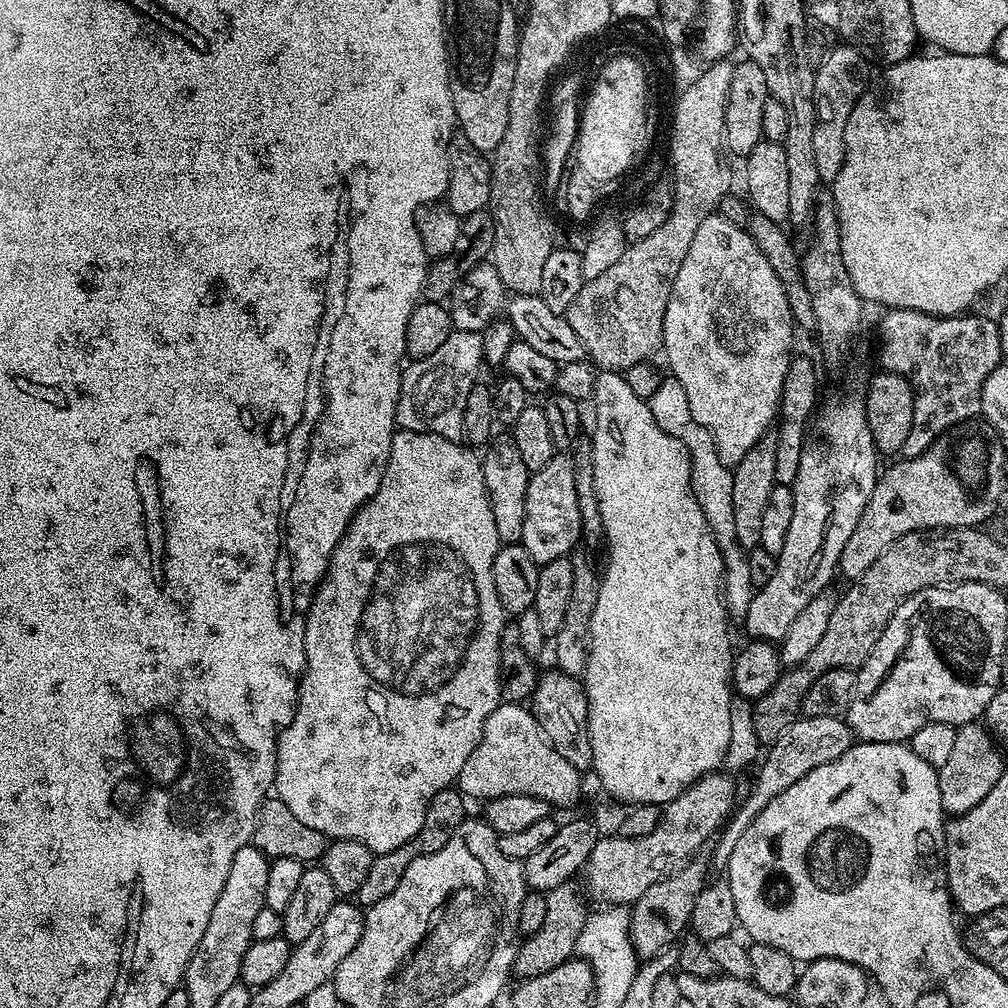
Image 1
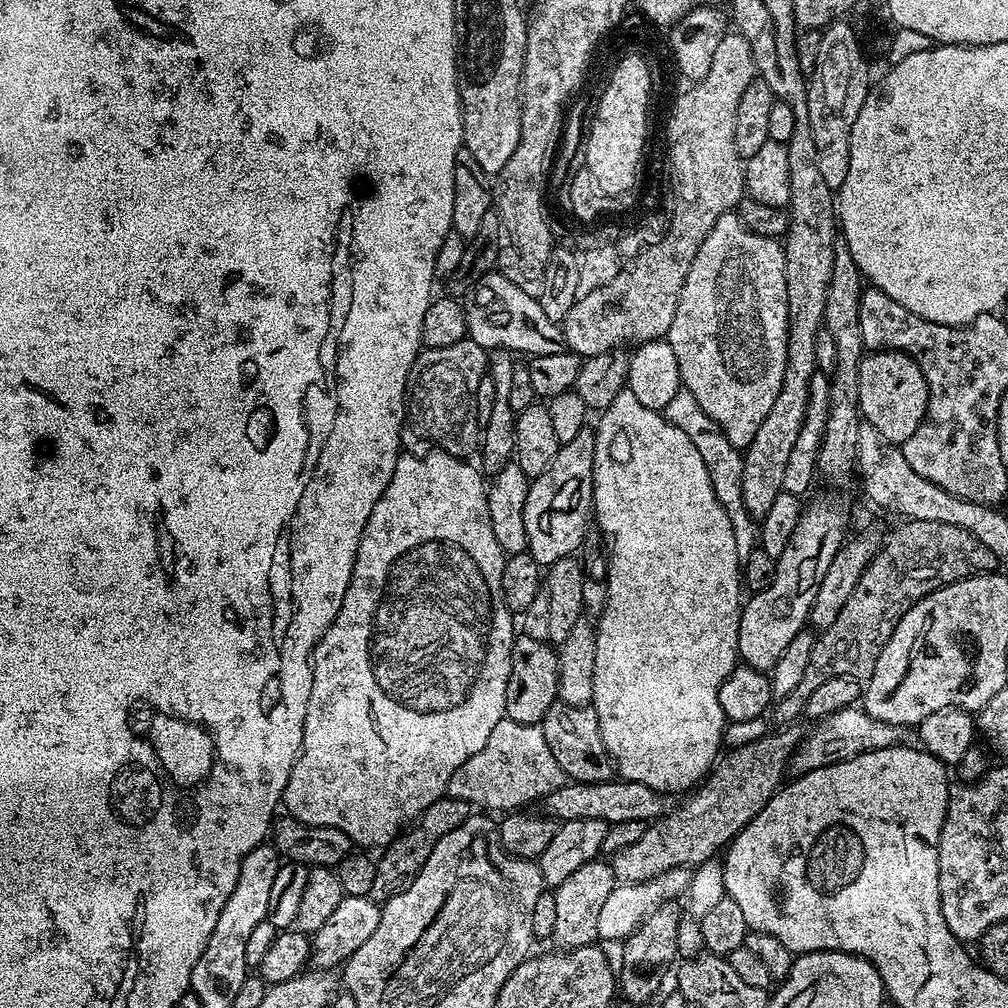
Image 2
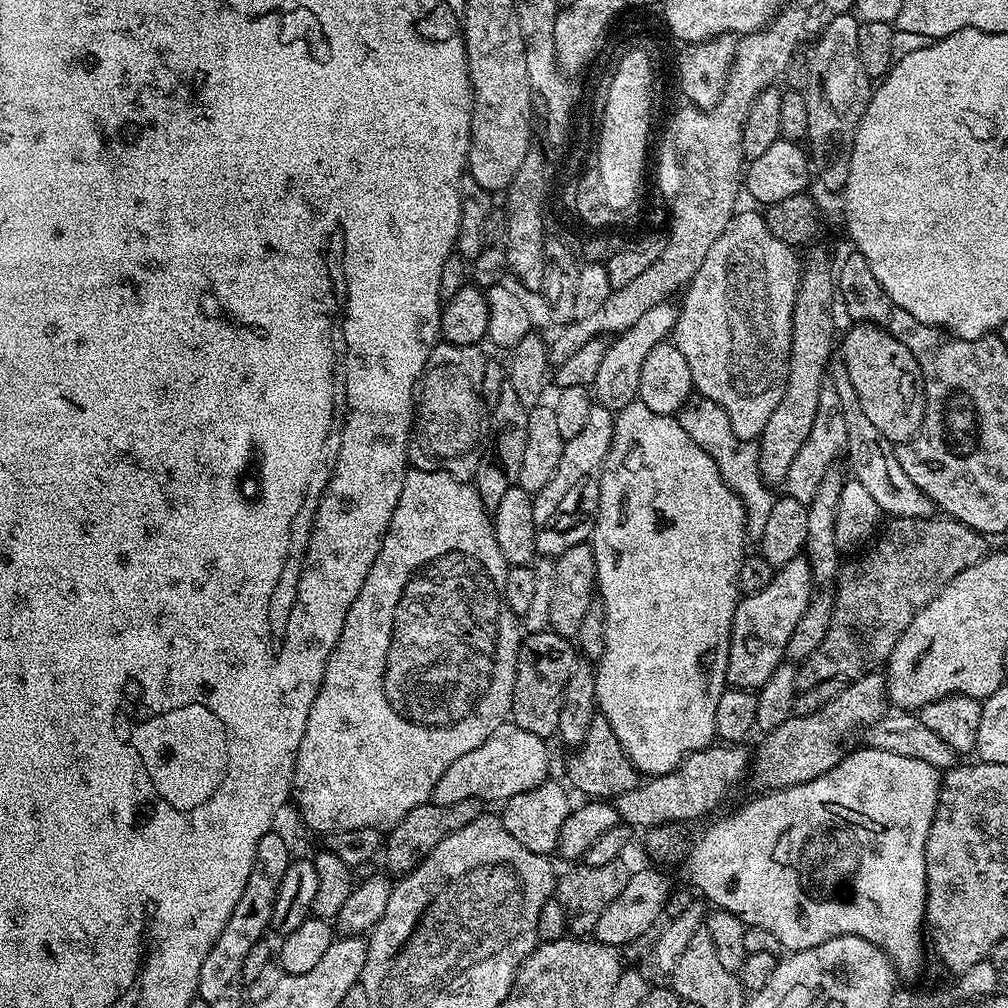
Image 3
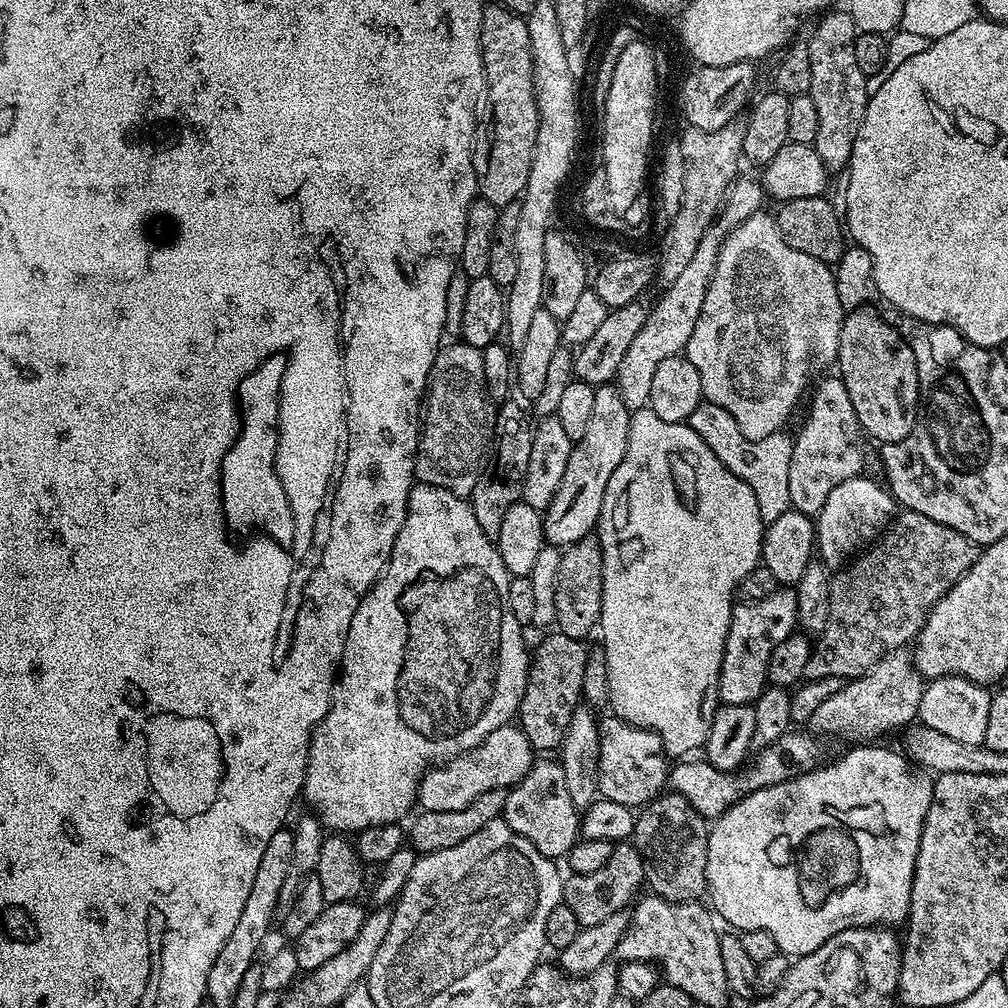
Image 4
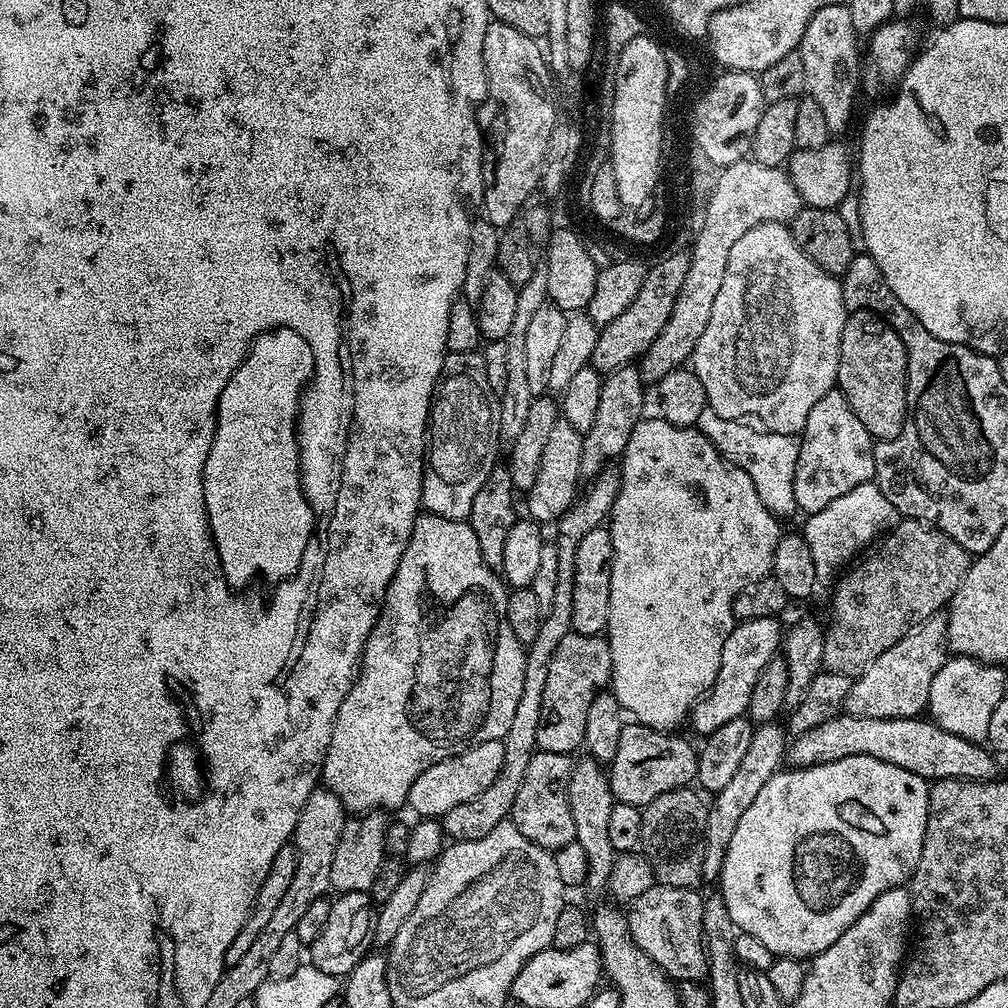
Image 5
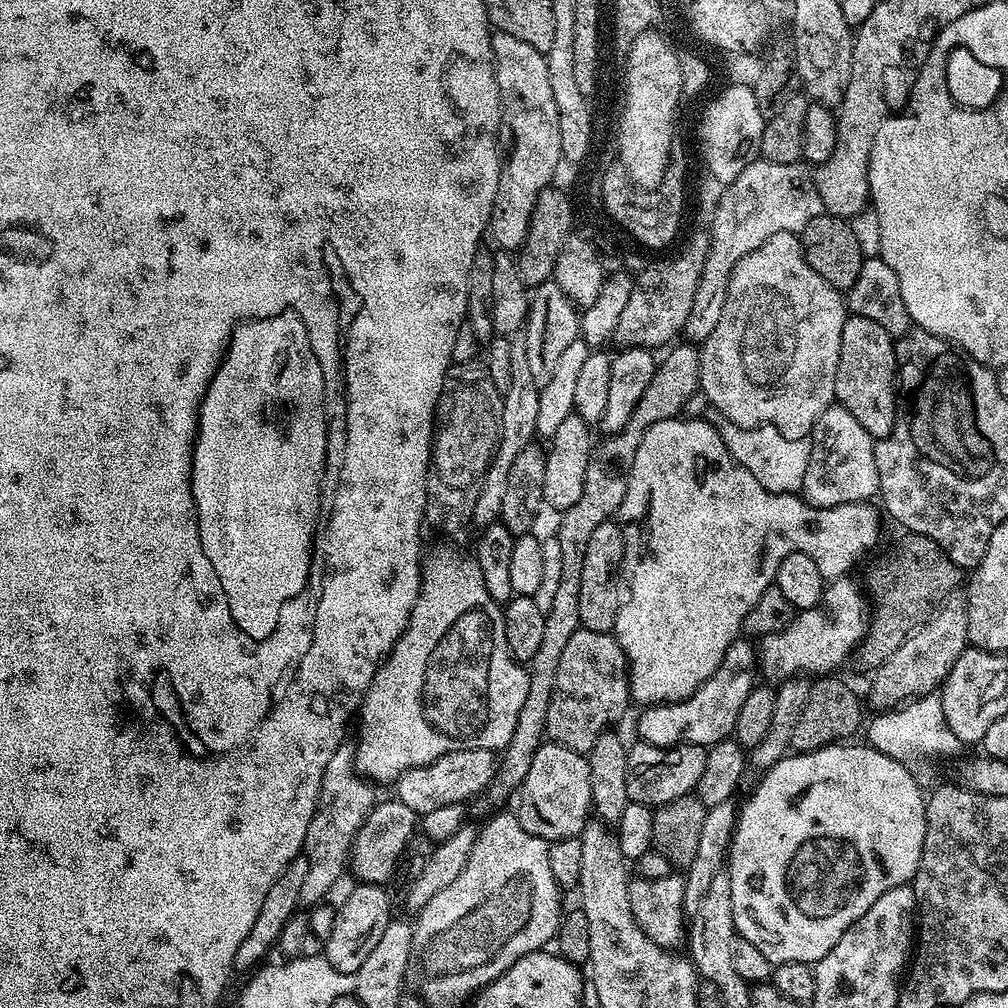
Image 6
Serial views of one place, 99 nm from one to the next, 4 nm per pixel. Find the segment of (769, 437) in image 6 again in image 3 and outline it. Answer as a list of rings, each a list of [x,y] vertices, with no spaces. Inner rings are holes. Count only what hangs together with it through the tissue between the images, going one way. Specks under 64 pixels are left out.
[[[699,394],[691,395],[681,406],[678,419],[682,430],[686,430],[686,434],[690,434],[690,438],[694,438],[694,442],[698,442],[698,446],[702,446],[702,450],[706,450],[710,458],[714,458],[718,474],[722,474],[722,482],[726,482],[726,486],[730,486],[730,490],[738,494],[746,510],[747,539],[752,542],[759,541],[762,530],[766,530],[766,521],[770,519],[774,493],[773,489],[764,483],[760,473],[757,445],[751,440],[738,439],[730,426],[726,410],[722,410],[718,402]]]

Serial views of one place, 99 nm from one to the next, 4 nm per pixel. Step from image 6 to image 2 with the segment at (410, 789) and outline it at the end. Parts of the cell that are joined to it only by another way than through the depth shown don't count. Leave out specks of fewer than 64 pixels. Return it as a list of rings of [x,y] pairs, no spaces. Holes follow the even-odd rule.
[[[505,718],[498,722],[498,726],[494,726],[486,746],[482,746],[474,758],[466,758],[466,762],[454,770],[454,778],[450,778],[448,783],[447,795],[480,810],[507,814],[535,805],[532,804],[535,800],[536,803],[543,801],[545,796],[558,790],[565,782],[562,766],[554,762],[554,754],[550,754],[550,746],[546,746],[543,727]]]

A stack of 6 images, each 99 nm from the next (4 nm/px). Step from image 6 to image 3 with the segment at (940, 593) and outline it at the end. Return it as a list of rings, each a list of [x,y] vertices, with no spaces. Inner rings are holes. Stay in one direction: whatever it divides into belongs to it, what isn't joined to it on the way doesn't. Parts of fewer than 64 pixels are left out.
[[[899,517],[893,528],[885,534],[865,556],[843,565],[834,584],[832,602],[832,621],[830,630],[826,630],[826,638],[822,638],[822,646],[810,654],[796,669],[796,690],[810,690],[810,686],[818,686],[818,682],[826,682],[830,678],[840,678],[845,682],[865,676],[867,672],[875,672],[887,665],[890,654],[902,638],[906,626],[926,607],[944,587],[962,570],[974,566],[987,556],[990,551],[989,541],[981,533],[970,526],[951,518]]]

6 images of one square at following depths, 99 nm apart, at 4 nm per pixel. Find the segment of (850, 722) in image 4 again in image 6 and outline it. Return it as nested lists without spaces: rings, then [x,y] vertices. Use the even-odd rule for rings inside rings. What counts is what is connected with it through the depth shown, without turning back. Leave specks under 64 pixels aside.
[[[957,590],[886,658],[881,668],[875,669],[872,680],[872,704],[876,710],[898,708],[909,700],[931,693],[943,684],[946,674],[958,662],[958,654],[969,647],[968,602],[963,591]]]

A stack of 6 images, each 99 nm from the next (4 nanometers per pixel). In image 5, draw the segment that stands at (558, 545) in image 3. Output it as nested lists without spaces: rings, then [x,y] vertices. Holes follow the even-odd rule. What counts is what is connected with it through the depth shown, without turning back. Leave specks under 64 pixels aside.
[[[629,366],[607,373],[602,382],[602,395],[598,402],[598,410],[594,418],[594,426],[583,433],[581,477],[591,478],[609,462],[623,457],[626,442],[630,442],[630,434],[634,426],[645,415],[644,391],[646,385],[640,376],[639,367]],[[616,456],[616,457],[615,457]]]

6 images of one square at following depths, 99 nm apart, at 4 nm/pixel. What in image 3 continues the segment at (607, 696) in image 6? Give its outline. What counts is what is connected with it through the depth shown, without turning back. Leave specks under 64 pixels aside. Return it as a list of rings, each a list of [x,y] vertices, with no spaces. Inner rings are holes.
[[[530,632],[521,639],[512,691],[511,723],[535,736],[557,735],[558,714],[562,710],[562,694],[570,674],[576,669],[578,652],[573,641],[557,632]]]

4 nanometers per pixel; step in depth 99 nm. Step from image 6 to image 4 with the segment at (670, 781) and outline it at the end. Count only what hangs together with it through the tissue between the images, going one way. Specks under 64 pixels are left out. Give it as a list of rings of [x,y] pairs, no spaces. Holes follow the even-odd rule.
[[[608,714],[605,720],[603,717],[599,721],[599,725],[598,786],[600,787],[600,796],[610,802],[622,802],[622,806],[639,810],[661,795],[670,780],[670,760],[665,753],[662,738],[657,732],[651,732],[648,728],[627,724],[623,718],[615,714]]]

